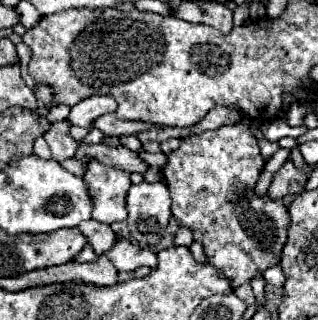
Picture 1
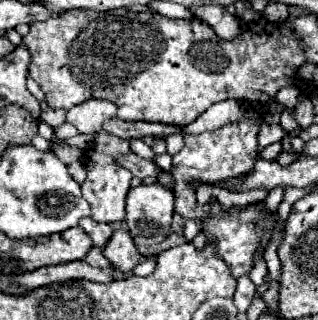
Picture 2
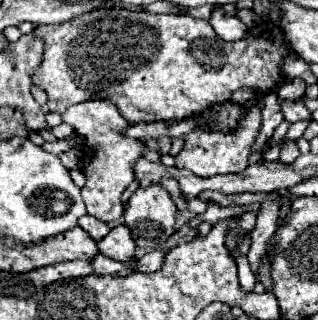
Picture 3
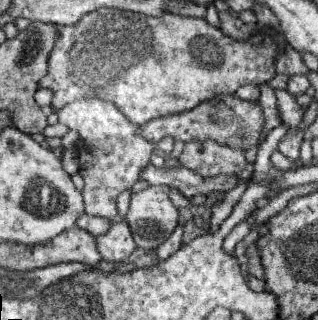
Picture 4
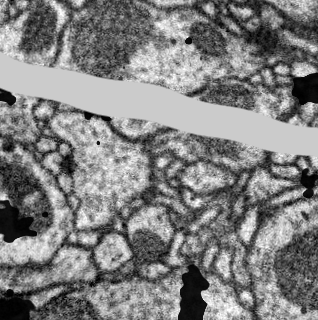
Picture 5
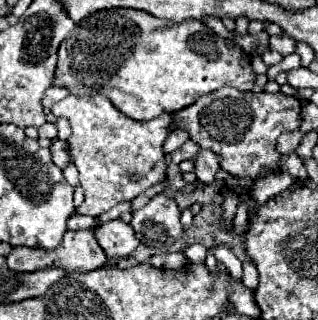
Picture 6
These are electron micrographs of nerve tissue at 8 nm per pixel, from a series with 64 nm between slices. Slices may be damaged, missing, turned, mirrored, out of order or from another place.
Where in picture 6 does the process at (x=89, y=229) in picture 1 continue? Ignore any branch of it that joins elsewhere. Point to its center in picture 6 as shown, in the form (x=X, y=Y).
(x=76, y=222)

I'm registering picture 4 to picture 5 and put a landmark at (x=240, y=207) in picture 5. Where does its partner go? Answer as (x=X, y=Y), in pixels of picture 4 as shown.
(x=244, y=196)

